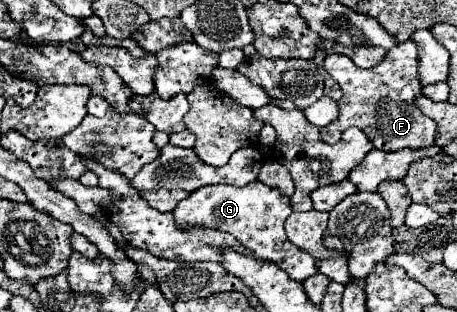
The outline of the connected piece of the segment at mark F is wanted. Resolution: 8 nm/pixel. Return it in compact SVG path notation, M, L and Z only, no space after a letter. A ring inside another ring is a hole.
M412 38L394 46L382 62L368 70L358 68L340 54L328 54L328 58L324 60L324 70L340 84L344 92L342 100L338 102L340 114L336 122L320 128L320 138L326 144L336 144L340 134L350 126L360 128L378 150L386 152L434 144L436 122L426 118L414 106L414 98L422 94L422 84L418 80L418 56Z

